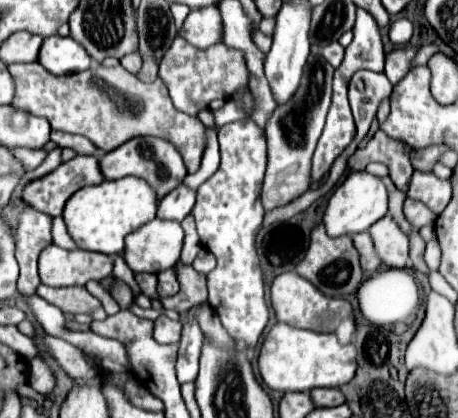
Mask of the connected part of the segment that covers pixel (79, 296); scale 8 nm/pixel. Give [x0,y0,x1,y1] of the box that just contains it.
[37,284,107,320]

